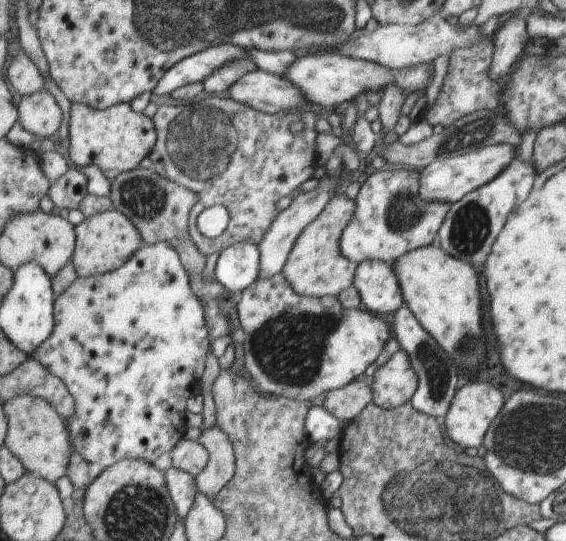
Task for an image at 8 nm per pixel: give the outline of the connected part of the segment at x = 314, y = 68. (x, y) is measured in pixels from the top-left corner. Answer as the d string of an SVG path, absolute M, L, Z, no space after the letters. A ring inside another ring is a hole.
M322 51L318 54L312 52L298 57L287 67L282 77L289 79L291 85L295 85L303 93L305 101L309 101L311 107L328 112L345 101L353 101L365 91L377 92L381 89L385 91L391 83L401 87L406 98L418 90L425 92L433 75L433 62L415 65L415 67L403 67L403 69L389 69L372 61Z

